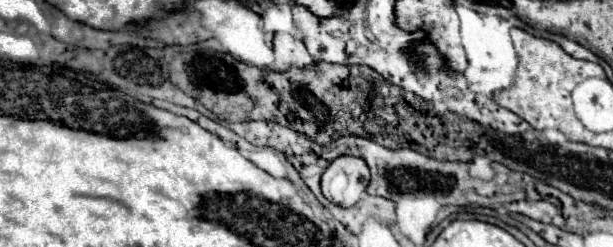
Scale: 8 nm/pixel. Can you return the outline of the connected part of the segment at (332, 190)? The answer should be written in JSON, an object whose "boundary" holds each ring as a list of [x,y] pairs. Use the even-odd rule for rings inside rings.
{"boundary":[[[339,156],[331,162],[321,178],[323,196],[343,208],[353,206],[365,192],[369,182],[369,166],[363,158]]]}

